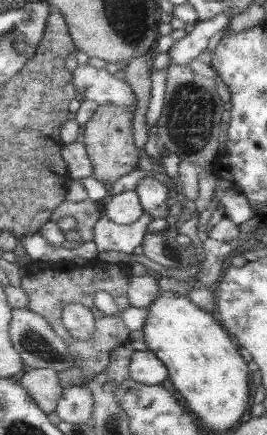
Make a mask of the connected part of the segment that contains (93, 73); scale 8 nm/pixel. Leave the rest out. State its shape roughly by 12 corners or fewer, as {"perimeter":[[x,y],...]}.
{"perimeter":[[91,64],[73,72],[80,100],[100,106],[136,104],[119,74]]}

